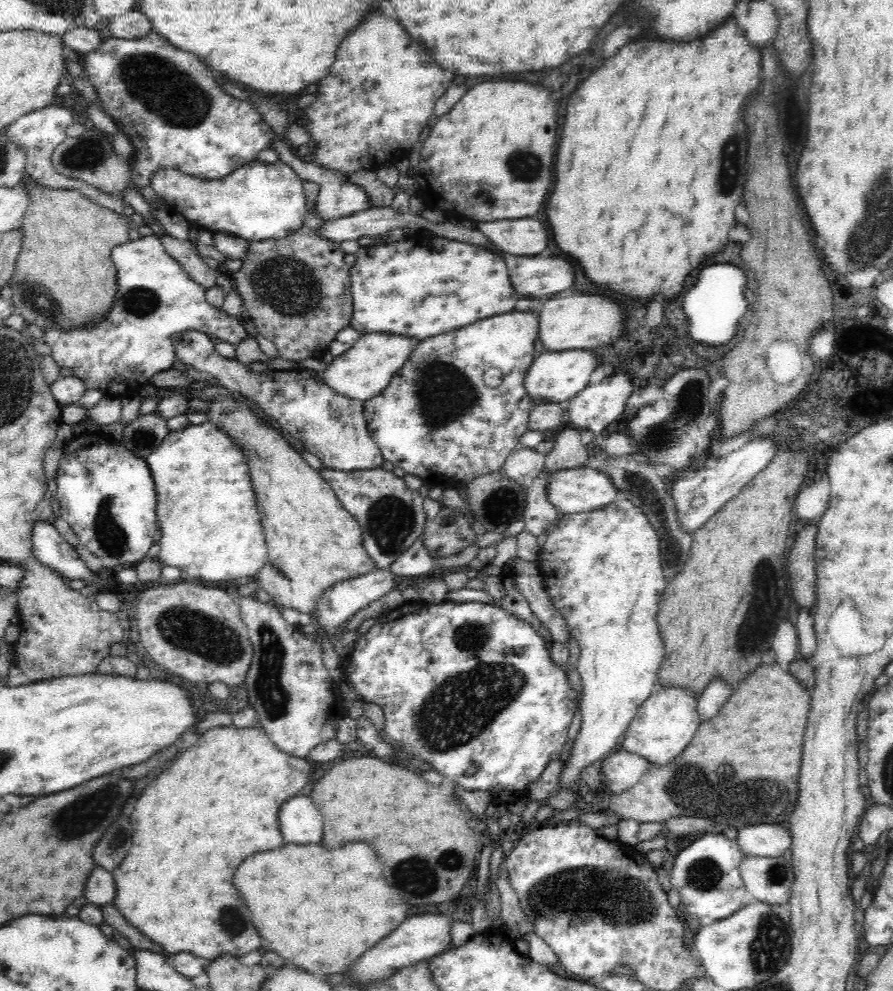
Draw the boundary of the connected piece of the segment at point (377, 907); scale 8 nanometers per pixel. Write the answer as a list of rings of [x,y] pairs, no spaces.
[[[350,841],[343,847],[326,848],[321,846],[298,846],[298,844],[288,844],[288,846],[282,846],[278,850],[270,850],[270,852],[260,852],[260,854],[254,854],[250,858],[246,858],[240,868],[236,870],[234,874],[234,886],[240,890],[240,894],[244,896],[250,912],[252,912],[252,918],[254,918],[254,926],[256,930],[260,932],[260,936],[264,940],[270,942],[270,946],[274,948],[274,952],[278,956],[282,956],[284,960],[292,962],[294,966],[299,969],[305,970],[310,974],[314,972],[321,972],[322,974],[331,975],[342,972],[346,967],[350,966],[350,962],[354,962],[358,958],[358,954],[362,954],[362,950],[370,950],[370,946],[376,946],[386,934],[390,934],[393,930],[396,930],[398,926],[402,924],[406,918],[406,912],[408,912],[408,906],[402,898],[398,898],[396,894],[392,894],[390,886],[386,884],[386,880],[382,878],[382,864],[376,856],[376,852],[368,846],[368,844],[350,844]]]

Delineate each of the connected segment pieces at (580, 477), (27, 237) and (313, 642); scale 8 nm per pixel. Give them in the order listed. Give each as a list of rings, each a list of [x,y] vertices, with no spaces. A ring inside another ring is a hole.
[[[594,465],[569,468],[554,472],[547,479],[546,498],[560,514],[572,514],[582,511],[598,510],[609,502],[616,500],[618,488],[610,477],[594,467]]]
[[[37,183],[26,184],[25,191],[28,192],[29,204],[18,225],[20,256],[15,259],[16,270],[8,282],[16,311],[28,323],[43,330],[52,323],[72,328],[99,319],[102,310],[110,306],[110,298],[114,298],[114,288],[118,288],[111,252],[115,246],[131,240],[128,234],[130,219],[92,202],[78,190],[54,190]]]
[[[240,598],[239,612],[241,614],[241,619],[244,621],[244,624],[247,626],[247,630],[249,631],[249,639],[253,648],[253,657],[249,670],[248,673],[245,674],[245,680],[242,683],[243,686],[246,687],[246,692],[248,692],[247,702],[249,703],[249,706],[254,708],[256,711],[256,724],[259,728],[262,728],[267,735],[269,735],[269,739],[275,743],[275,746],[279,750],[282,750],[282,752],[294,757],[308,759],[310,751],[312,751],[317,745],[322,744],[322,742],[328,739],[332,740],[335,738],[334,736],[336,736],[336,732],[338,732],[338,722],[346,716],[344,703],[342,702],[342,696],[338,691],[338,686],[336,685],[336,682],[332,680],[330,675],[328,675],[328,669],[326,669],[325,662],[323,660],[323,656],[328,650],[324,647],[323,642],[320,641],[318,637],[306,636],[298,630],[297,626],[291,625],[282,619],[280,612],[278,612],[274,606],[262,604],[262,602],[258,602],[258,600],[254,600],[253,598]]]

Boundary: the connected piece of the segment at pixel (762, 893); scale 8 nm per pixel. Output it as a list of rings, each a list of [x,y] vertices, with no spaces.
[[[750,857],[740,862],[739,874],[745,891],[756,900],[770,904],[788,904],[794,883],[790,860],[777,857]]]

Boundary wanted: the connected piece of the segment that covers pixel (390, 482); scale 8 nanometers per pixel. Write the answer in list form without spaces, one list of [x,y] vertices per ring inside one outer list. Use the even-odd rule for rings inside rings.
[[[321,467],[321,477],[330,483],[342,506],[359,522],[363,549],[375,568],[388,569],[402,553],[417,542],[425,529],[424,498],[417,490],[408,488],[402,477],[381,467],[377,469],[341,471]]]

